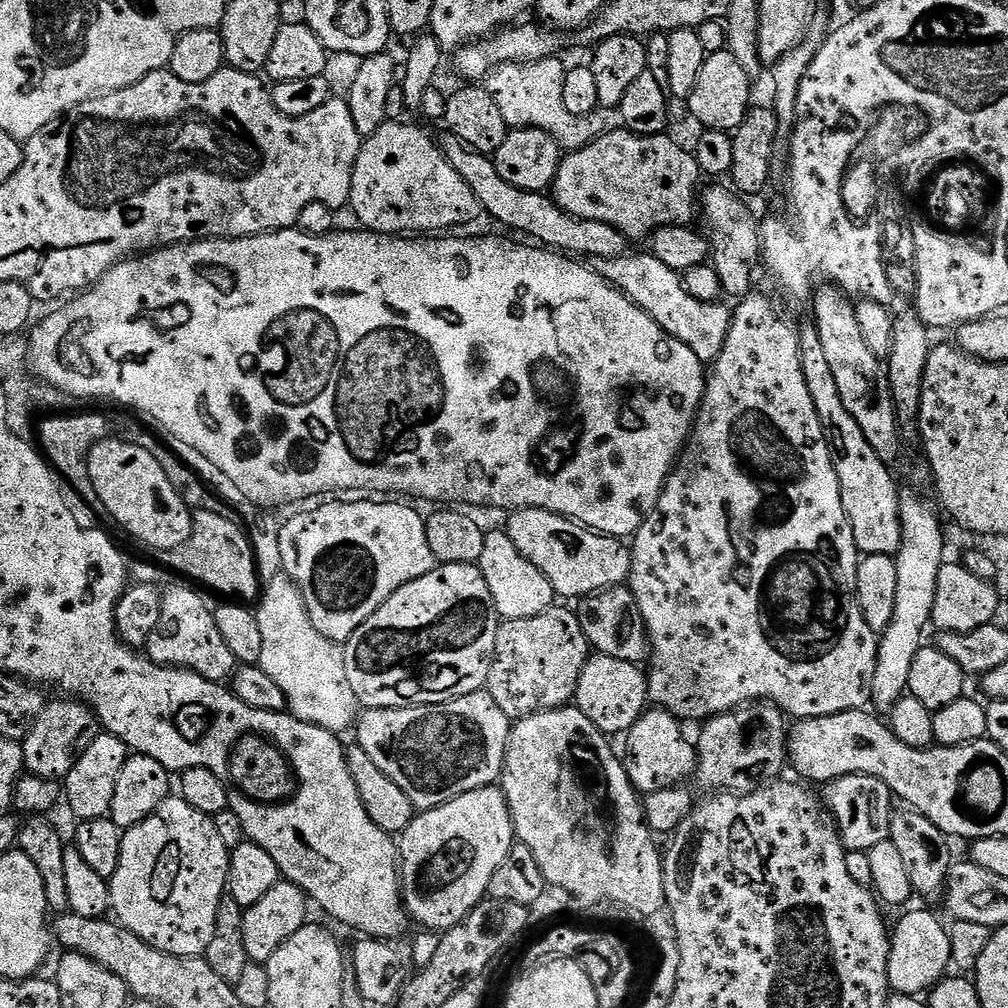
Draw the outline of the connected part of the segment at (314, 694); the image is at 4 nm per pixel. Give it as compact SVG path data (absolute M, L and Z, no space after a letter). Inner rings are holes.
M281 574L267 581L259 597L259 604L260 608L255 609L262 630L262 658L258 667L266 670L266 674L270 674L270 678L282 689L282 694L286 694L287 711L302 722L337 734L344 734L348 727L349 731L358 720L358 701L354 690L350 690L350 682L346 679L343 647L318 634L314 622L310 622L310 614L306 610L302 594L289 577Z

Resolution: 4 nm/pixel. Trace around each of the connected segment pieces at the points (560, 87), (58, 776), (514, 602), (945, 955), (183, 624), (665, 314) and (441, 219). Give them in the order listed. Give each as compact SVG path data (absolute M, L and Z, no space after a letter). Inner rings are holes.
M547 56L544 60L531 60L525 64L503 64L489 72L482 86L494 98L502 118L506 118L509 129L537 128L550 138L565 153L577 152L582 146L594 142L603 132L609 131L610 124L603 111L591 112L589 116L570 114L566 106L564 93L564 73L566 64L556 56Z
M75 698L60 699L64 700L45 703L38 722L34 722L30 734L22 741L27 775L57 782L64 781L70 770L74 770L74 762L86 754L86 746L90 746L98 734L96 714L87 703Z
M485 531L482 558L478 566L482 570L482 578L486 578L486 586L490 586L490 598L494 598L496 612L504 620L534 618L553 607L557 599L556 591L550 586L546 574L542 574L534 562L522 558L518 546L510 542L507 531Z
M905 911L896 928L891 929L890 958L888 959L888 987L902 996L923 997L944 979L952 964L948 928L932 912Z
M172 588L163 593L162 618L159 629L148 639L146 655L156 664L167 668L189 668L215 684L231 681L238 662L230 654L230 646L222 642L222 633L216 625L215 611L192 588Z
M655 258L648 260L592 260L590 267L608 284L613 284L634 306L646 310L666 334L678 338L682 346L690 346L694 354L698 354L700 363L708 366L718 358L718 354L725 344L726 334L732 324L731 307L724 306L722 302L698 302L698 298L686 294L686 286L681 273L670 270L663 262Z
M386 122L361 143L352 171L350 212L364 223L361 225L367 231L381 234L444 234L449 230L463 229L460 228L463 224L470 223L482 212L478 198L474 198L474 190L470 190L458 170L450 166L437 141L435 144L422 129L406 123Z

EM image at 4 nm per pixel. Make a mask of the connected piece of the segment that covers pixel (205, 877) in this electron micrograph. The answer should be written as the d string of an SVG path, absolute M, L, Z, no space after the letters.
M169 795L150 818L124 832L118 870L114 870L110 881L110 908L115 919L158 951L182 957L203 957L210 946L210 938L214 938L218 906L226 895L229 855L230 850L218 834L215 819L202 814L202 810L194 810L194 806L181 800L179 795Z

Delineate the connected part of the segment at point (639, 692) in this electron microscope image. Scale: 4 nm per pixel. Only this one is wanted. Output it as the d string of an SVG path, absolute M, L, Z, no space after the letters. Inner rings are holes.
M589 655L578 678L574 704L582 714L586 714L586 718L590 718L590 722L594 722L594 726L598 726L600 732L612 738L616 738L619 732L620 735L627 734L635 728L650 704L645 669L640 664L619 658Z

